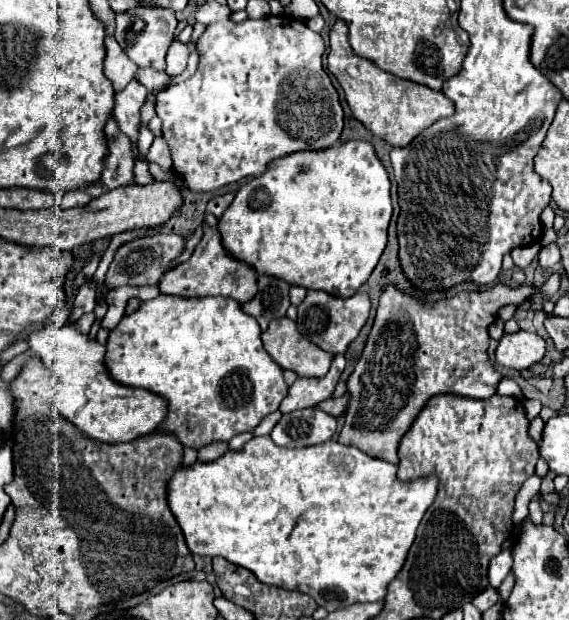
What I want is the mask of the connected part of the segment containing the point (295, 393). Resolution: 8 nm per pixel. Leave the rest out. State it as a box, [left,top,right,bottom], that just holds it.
[279,354,345,414]

